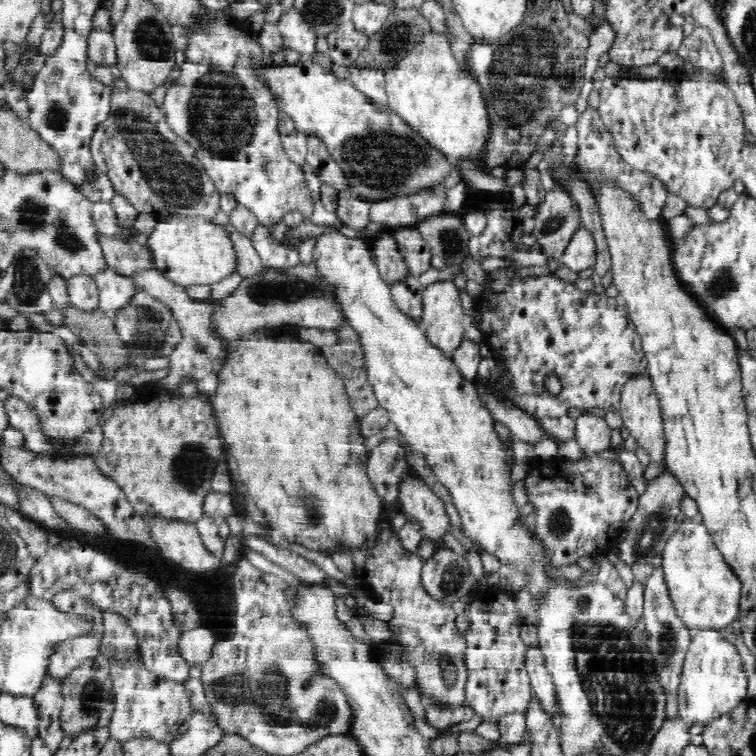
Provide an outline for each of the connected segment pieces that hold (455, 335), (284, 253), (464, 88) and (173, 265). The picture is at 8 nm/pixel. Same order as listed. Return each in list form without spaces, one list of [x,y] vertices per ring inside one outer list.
[[[437,281],[423,288],[423,324],[427,337],[446,354],[463,338],[464,310],[460,288],[454,281]]]
[[[259,225],[252,238],[253,247],[257,250],[263,265],[275,271],[287,271],[296,268],[300,262],[298,258],[298,244],[284,245],[276,241],[269,227]]]
[[[443,32],[426,33],[425,36],[409,50],[400,60],[396,60],[386,70],[382,70],[385,80],[387,100],[391,106],[391,112],[400,117],[410,130],[420,135],[432,150],[440,152],[449,161],[471,158],[474,160],[484,152],[487,138],[490,135],[487,104],[485,103],[480,83],[474,76],[460,69],[450,40]]]
[[[170,216],[149,234],[148,245],[156,268],[174,284],[183,287],[213,285],[237,272],[238,252],[231,234],[227,225],[214,221],[200,222],[194,216]]]

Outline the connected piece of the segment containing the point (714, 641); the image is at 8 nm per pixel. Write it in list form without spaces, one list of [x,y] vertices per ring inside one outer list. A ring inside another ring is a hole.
[[[695,629],[692,632],[691,643],[686,653],[684,670],[681,674],[679,690],[679,716],[687,724],[706,724],[720,716],[728,714],[732,708],[747,700],[748,679],[744,670],[744,662],[735,644],[726,635],[727,630]]]

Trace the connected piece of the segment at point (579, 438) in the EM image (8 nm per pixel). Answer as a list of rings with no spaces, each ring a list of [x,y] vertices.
[[[582,414],[575,421],[574,437],[580,449],[586,454],[594,454],[611,449],[611,429],[602,418]]]

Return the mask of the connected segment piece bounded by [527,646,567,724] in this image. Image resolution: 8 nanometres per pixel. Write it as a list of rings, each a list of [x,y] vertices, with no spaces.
[[[538,646],[530,648],[527,655],[534,696],[540,701],[542,710],[552,717],[555,724],[560,724],[567,712],[563,712],[563,704],[560,704],[553,673],[548,671],[545,654]]]

